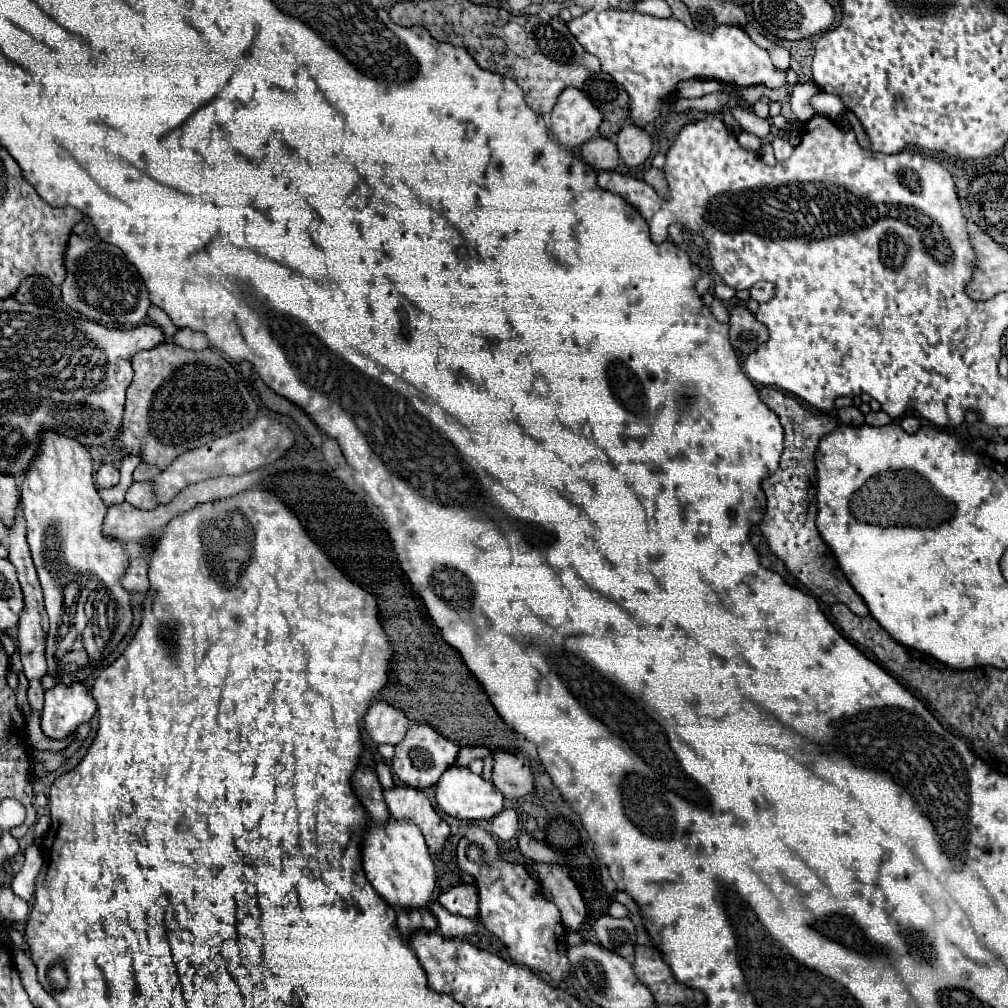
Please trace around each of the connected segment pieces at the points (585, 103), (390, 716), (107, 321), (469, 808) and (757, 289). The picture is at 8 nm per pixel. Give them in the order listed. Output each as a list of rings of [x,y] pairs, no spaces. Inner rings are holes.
[[[576,87],[564,89],[550,113],[552,137],[566,147],[578,147],[596,137],[600,123],[602,113]]]
[[[372,701],[364,715],[364,729],[376,745],[398,745],[406,735],[408,719],[400,709],[386,705],[384,701]]]
[[[72,235],[68,239],[64,267],[66,279],[60,285],[62,299],[74,311],[110,327],[136,325],[146,317],[146,311],[152,305],[146,287],[142,279],[138,279],[138,271],[134,269],[134,265],[126,261],[124,253],[118,247],[108,245],[100,239],[88,241],[78,235]]]
[[[452,765],[436,783],[436,803],[438,807],[446,813],[446,815],[452,815],[456,819],[466,819],[466,821],[472,821],[472,819],[492,819],[494,815],[498,815],[502,811],[502,803],[504,803],[504,797],[502,793],[494,787],[494,783],[490,781],[484,781],[480,775],[474,775],[470,773],[468,767],[458,767],[458,765]]]
[[[756,283],[752,289],[750,289],[750,295],[752,299],[756,299],[758,303],[766,303],[774,297],[774,285],[770,283]]]

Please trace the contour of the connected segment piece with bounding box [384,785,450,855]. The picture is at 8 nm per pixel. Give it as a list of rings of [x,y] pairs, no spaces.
[[[396,785],[384,791],[384,801],[394,819],[410,819],[420,827],[432,855],[442,851],[444,841],[450,835],[450,827],[434,811],[430,799],[422,791],[408,785]]]

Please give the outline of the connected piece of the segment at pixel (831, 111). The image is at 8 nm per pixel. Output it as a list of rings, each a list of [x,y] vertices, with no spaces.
[[[818,91],[810,99],[810,105],[818,115],[826,115],[830,119],[836,119],[840,113],[844,113],[842,101],[836,95],[828,95],[828,93],[822,93],[822,91]]]

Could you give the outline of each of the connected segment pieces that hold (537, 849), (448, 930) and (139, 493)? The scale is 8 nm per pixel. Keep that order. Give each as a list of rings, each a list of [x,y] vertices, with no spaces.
[[[528,833],[518,835],[518,849],[522,855],[526,855],[528,859],[534,859],[534,861],[550,861],[552,859],[552,863],[564,863],[560,853],[552,851],[546,843],[534,841]]]
[[[432,903],[430,911],[438,919],[438,931],[446,937],[464,937],[464,935],[476,931],[476,921],[474,919],[452,915],[440,903]]]
[[[142,481],[142,483],[132,483],[130,489],[126,491],[126,501],[132,503],[136,509],[144,509],[144,511],[154,509],[156,505],[154,505],[154,501],[150,501],[150,499],[154,499],[154,497],[152,497],[150,485],[148,485],[146,481]]]

